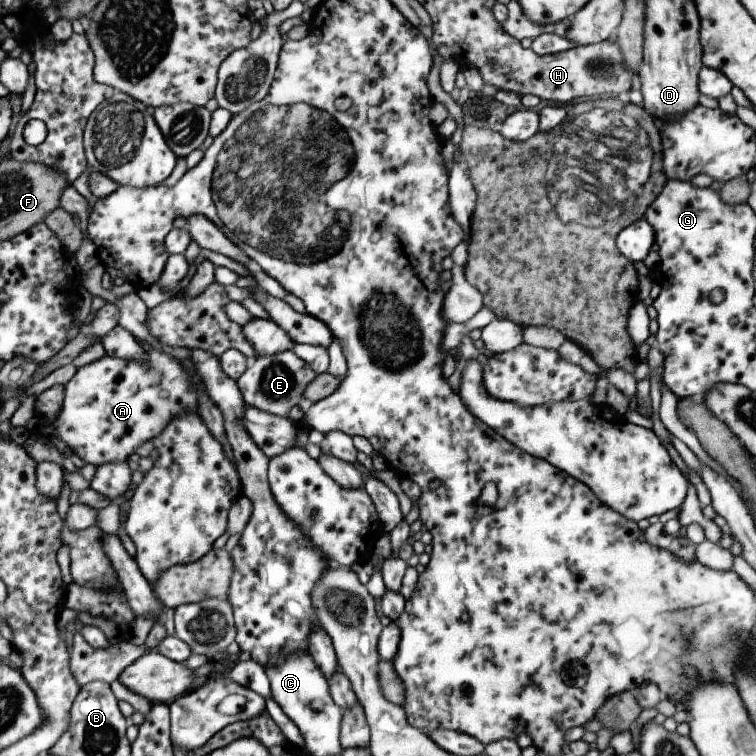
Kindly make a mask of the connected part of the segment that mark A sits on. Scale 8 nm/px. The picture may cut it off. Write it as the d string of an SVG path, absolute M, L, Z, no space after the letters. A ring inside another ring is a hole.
M138 342L145 350L145 360L121 360L103 355L101 358L76 368L73 378L64 385L64 396L57 419L51 421L55 435L76 454L83 463L95 468L110 462L126 462L137 446L159 436L169 418L177 418L197 410L197 390L193 388L189 372L171 356L153 350L149 344Z

